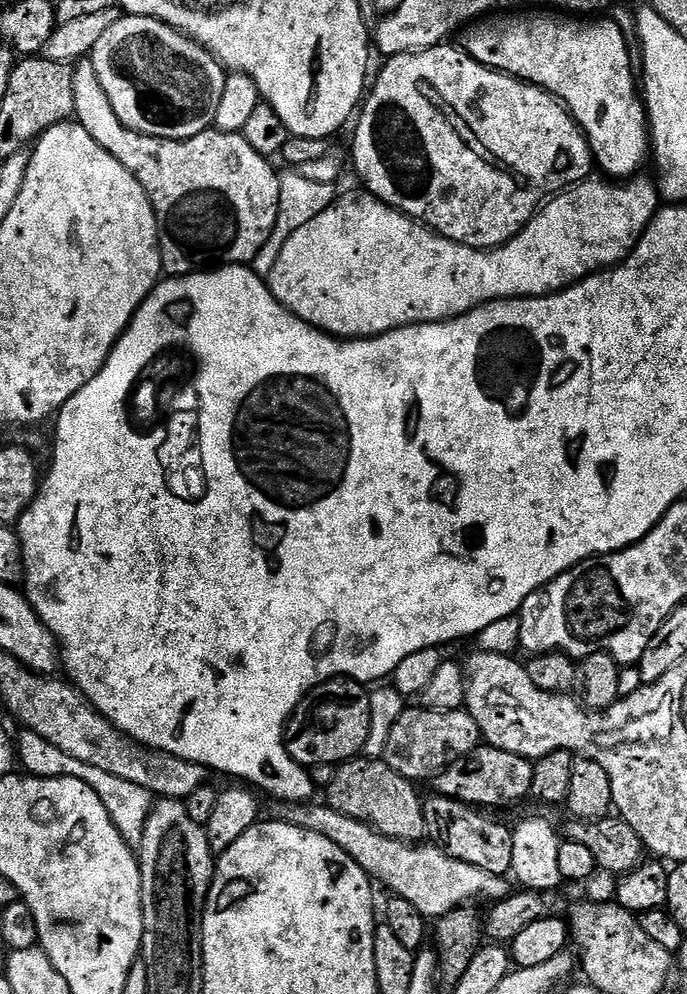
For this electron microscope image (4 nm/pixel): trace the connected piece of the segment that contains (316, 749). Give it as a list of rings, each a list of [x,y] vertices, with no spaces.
[[[337,678],[327,680],[312,688],[300,699],[300,704],[284,726],[284,745],[302,765],[341,765],[345,760],[355,760],[364,751],[366,734],[370,734],[369,689],[359,680]]]

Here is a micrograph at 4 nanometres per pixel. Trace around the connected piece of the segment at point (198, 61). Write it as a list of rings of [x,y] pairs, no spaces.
[[[121,15],[114,26],[98,38],[98,46],[94,46],[90,59],[94,62],[94,70],[98,70],[98,82],[102,82],[102,90],[106,90],[106,98],[110,98],[110,106],[114,106],[114,114],[118,114],[122,126],[154,138],[185,140],[215,125],[226,69],[203,44],[183,36],[177,28],[149,16]]]

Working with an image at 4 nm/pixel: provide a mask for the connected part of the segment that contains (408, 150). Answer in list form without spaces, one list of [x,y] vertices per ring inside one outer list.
[[[452,42],[436,44],[433,48],[419,52],[393,56],[385,59],[383,63],[384,69],[381,70],[376,85],[374,80],[358,112],[360,125],[352,136],[352,160],[356,163],[356,172],[360,175],[361,182],[364,183],[361,185],[367,191],[377,196],[383,204],[399,208],[404,215],[427,224],[437,236],[444,236],[448,240],[481,250],[498,248],[508,240],[513,240],[528,225],[528,221],[536,215],[546,198],[559,194],[593,175],[592,151],[584,132],[576,125],[576,120],[569,114],[568,109],[543,88],[526,84],[514,76],[507,76],[505,72],[479,64],[463,47],[456,45],[455,48]]]

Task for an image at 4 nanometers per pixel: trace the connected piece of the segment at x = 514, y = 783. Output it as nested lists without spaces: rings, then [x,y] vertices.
[[[481,746],[473,750],[469,756],[458,758],[445,766],[434,777],[434,792],[435,795],[461,800],[463,804],[470,804],[481,810],[504,808],[507,804],[518,803],[523,796],[527,797],[531,793],[534,778],[532,765],[533,761],[518,754],[510,754],[510,750]]]

